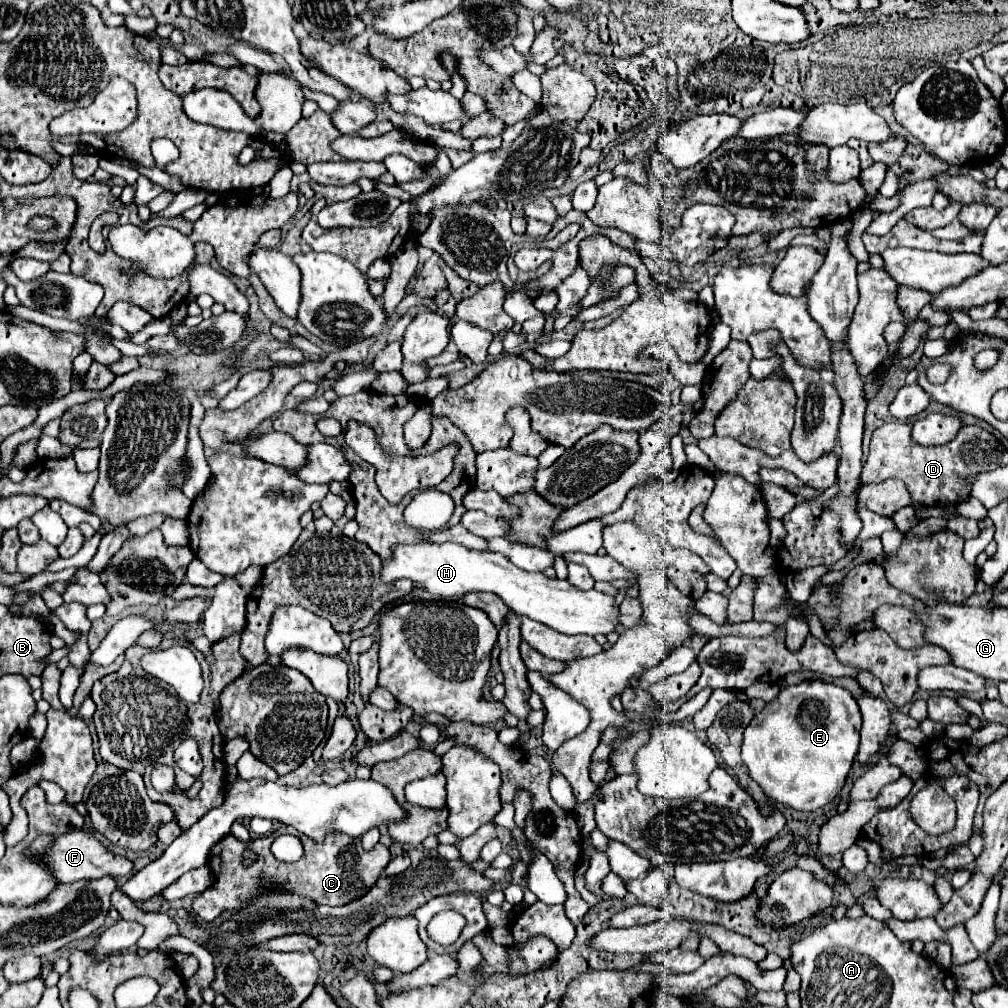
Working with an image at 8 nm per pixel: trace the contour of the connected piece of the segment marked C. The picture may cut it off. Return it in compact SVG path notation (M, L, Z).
M282 826L276 832L270 832L268 836L256 838L250 844L250 848L258 854L258 860L252 866L242 866L242 852L248 844L236 840L232 834L226 834L218 844L214 844L214 848L210 850L214 882L210 888L206 888L200 896L194 898L194 914L200 918L218 918L224 910L242 910L254 898L266 892L292 892L312 900L316 906L344 906L350 900L364 896L390 862L390 850L384 844L378 842L372 850L364 850L362 842L350 836L328 836L322 844L316 844L312 840L306 840L306 836L300 836L304 856L298 862L280 862L270 852L272 840L280 834L298 836L298 832L294 832L292 826Z

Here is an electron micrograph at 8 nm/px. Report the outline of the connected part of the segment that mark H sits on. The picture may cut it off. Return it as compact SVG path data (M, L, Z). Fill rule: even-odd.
M404 544L394 548L394 556L384 562L382 580L408 578L438 596L460 598L466 592L494 592L520 616L528 616L564 634L610 634L618 630L620 608L616 598L598 590L580 590L568 580L548 578L542 572L526 572L510 564L496 552L470 552L460 544Z

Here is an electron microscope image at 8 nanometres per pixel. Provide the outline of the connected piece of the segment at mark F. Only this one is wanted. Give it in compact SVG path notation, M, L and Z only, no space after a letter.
M72 830L66 836L58 836L58 840L50 840L48 836L40 836L34 842L34 848L30 848L30 854L42 856L50 868L54 868L54 874L58 876L58 882L76 882L76 880L92 880L92 878L102 878L102 876L128 876L132 870L132 860L126 856L112 854L102 842L92 832L86 830Z

